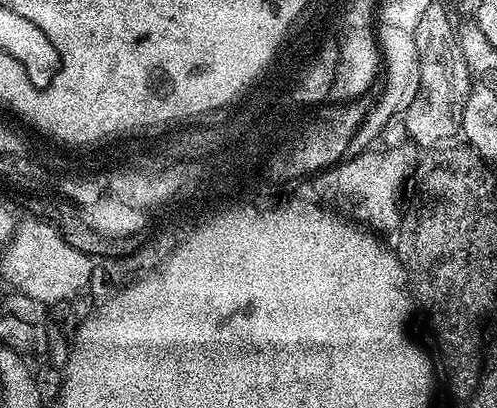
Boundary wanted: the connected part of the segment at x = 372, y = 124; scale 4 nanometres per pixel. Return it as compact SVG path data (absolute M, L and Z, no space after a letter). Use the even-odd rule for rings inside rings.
M406 24L404 28L376 28L382 30L377 32L377 40L380 42L380 52L384 63L384 74L386 70L386 82L380 99L375 99L372 109L364 118L364 122L358 127L356 134L349 142L345 150L344 158L356 158L368 150L373 149L382 138L383 129L396 113L410 108L414 96L418 96L418 88L422 80L418 72L418 48L414 44L414 32L418 24Z

